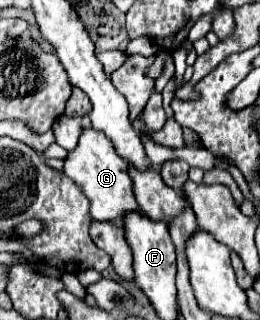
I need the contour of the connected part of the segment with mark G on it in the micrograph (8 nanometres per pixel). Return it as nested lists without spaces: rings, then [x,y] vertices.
[[[85,128],[79,146],[69,152],[69,158],[65,160],[65,170],[63,170],[77,186],[83,188],[85,196],[91,202],[91,214],[99,222],[115,222],[123,220],[125,214],[137,212],[137,200],[133,194],[133,182],[129,176],[129,164],[113,150],[113,144],[101,134],[95,132],[93,128]]]

